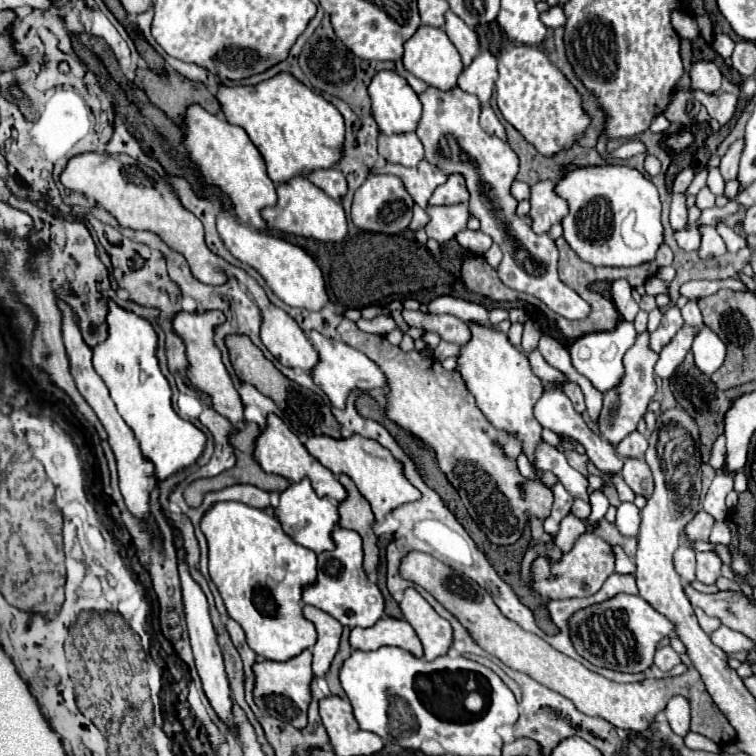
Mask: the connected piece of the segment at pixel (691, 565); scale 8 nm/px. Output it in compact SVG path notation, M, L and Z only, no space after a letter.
M681 545L675 551L675 571L685 583L695 581L695 551L687 545Z

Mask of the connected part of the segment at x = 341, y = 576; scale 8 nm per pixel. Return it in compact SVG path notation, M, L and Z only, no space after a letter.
M335 527L331 533L331 539L335 543L333 551L323 551L317 555L319 569L315 583L307 585L303 589L303 603L313 605L329 615L333 615L341 625L347 627L371 627L375 621L383 617L383 595L375 583L371 583L361 567L363 563L363 549L361 549L361 537L343 527Z

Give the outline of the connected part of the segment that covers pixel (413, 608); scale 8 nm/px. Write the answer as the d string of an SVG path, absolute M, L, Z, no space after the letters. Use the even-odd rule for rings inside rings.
M411 587L405 591L399 607L403 611L403 619L415 629L423 645L423 659L433 661L435 657L445 655L453 641L451 625L441 619L433 607Z

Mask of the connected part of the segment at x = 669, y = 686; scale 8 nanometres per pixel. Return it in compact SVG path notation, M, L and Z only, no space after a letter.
M409 551L401 559L399 575L415 585L421 585L425 591L429 591L455 619L459 619L459 623L467 629L471 639L481 649L485 649L487 653L491 653L493 657L503 661L507 667L521 671L525 675L533 677L535 681L539 681L541 685L565 695L585 715L603 717L605 721L609 721L611 725L621 727L621 729L643 731L649 727L655 713L665 709L667 701L673 695L683 695L691 707L691 731L701 733L721 745L731 743L735 739L735 729L729 725L727 717L715 707L699 673L693 667L689 667L687 673L683 673L681 677L643 679L643 681L625 683L625 685L607 681L603 675L589 671L581 663L577 663L577 661L569 659L567 655L559 653L557 649L553 649L541 637L537 637L529 631L523 631L517 623L503 617L501 611L495 607L493 599L487 595L487 591L483 591L483 587L479 587L473 579L455 573L451 567L447 567L433 555L421 553L421 551Z

